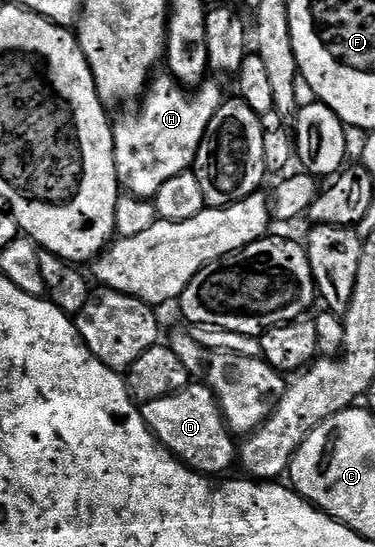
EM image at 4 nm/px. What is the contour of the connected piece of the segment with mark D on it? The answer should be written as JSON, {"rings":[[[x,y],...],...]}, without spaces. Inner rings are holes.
{"rings":[[[190,384],[167,396],[159,396],[141,406],[141,415],[150,432],[164,444],[166,450],[200,474],[224,475],[229,472],[224,470],[231,469],[238,461],[238,443],[225,423],[215,396],[206,386]]]}

